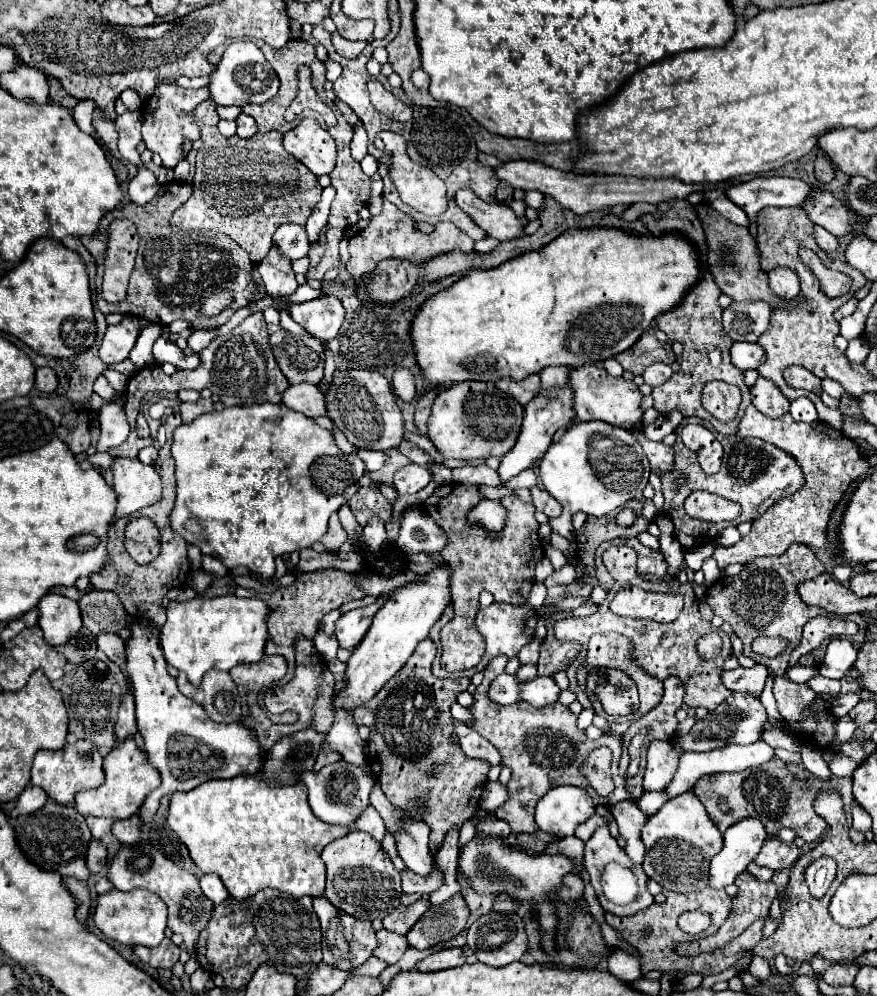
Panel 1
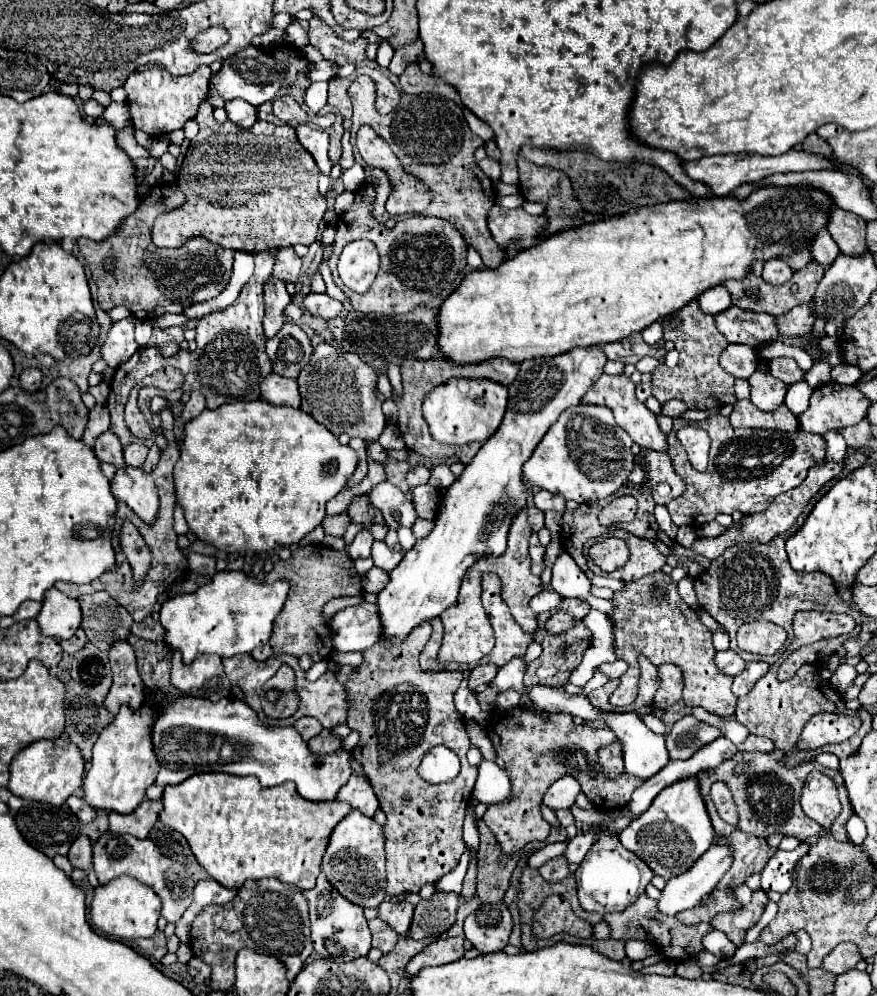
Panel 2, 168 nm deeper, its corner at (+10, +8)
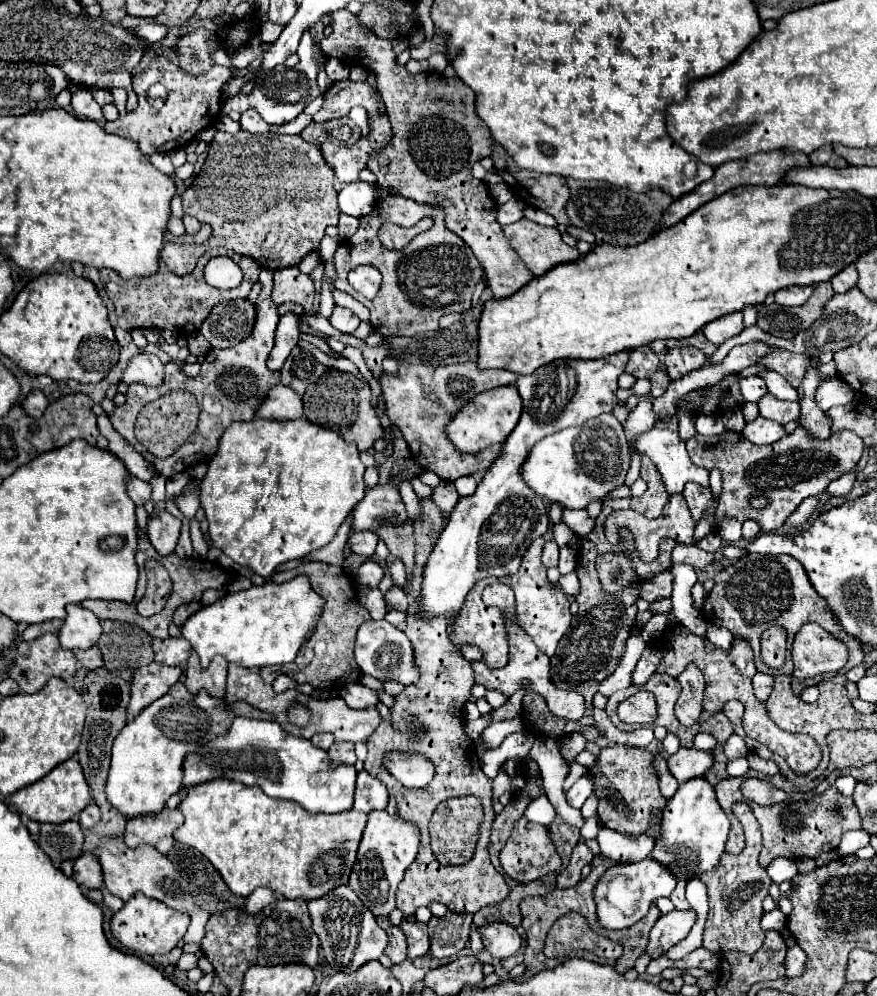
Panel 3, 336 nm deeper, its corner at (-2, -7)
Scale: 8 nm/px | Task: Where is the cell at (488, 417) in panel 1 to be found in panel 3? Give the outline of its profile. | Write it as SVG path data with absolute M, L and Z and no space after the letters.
M516 385L482 391L448 423L448 437L460 451L478 453L494 443L504 443L506 437L518 425L520 413L522 413L522 399L518 395Z

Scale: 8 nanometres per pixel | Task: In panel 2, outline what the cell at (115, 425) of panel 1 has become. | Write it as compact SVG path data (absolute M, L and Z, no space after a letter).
M106 430L98 436L94 452L96 452L98 460L102 460L102 462L110 462L116 468L126 466L126 462L122 458L122 446L118 442L118 436L114 436L114 432L110 432L110 430Z

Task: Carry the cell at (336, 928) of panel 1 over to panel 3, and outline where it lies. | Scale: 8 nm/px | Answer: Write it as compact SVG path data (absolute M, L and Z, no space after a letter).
M338 885L338 889L326 893L322 899L308 901L308 911L328 965L336 967L342 973L352 973L360 965L372 959L380 959L388 945L386 931L378 927L372 911L364 907L364 903L358 899L358 895L354 895L348 885Z

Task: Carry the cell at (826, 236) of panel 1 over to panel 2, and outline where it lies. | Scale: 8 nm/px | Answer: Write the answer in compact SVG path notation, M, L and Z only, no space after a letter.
M824 228L822 232L818 232L818 236L814 236L814 244L810 244L810 252L812 258L820 264L832 264L840 252L840 248L836 246L836 242L832 240L832 236L828 234L828 230Z

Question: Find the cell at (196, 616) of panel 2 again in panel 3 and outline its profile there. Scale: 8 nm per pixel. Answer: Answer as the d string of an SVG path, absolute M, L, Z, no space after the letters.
M294 577L286 583L268 581L230 593L216 603L202 607L180 627L180 631L198 653L202 667L206 667L214 655L226 655L230 663L242 667L284 665L296 659L300 647L314 633L322 607L324 599L310 587L306 577Z

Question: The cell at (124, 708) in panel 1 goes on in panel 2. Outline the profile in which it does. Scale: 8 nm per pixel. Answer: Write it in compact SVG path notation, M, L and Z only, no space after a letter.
M118 640L108 650L110 664L112 664L112 688L104 700L108 712L112 716L118 714L122 704L128 704L130 710L138 710L144 698L144 682L136 668L134 648L126 640Z

